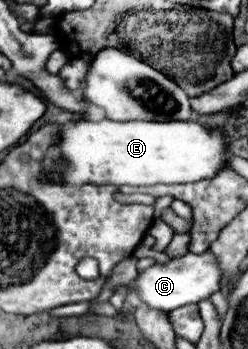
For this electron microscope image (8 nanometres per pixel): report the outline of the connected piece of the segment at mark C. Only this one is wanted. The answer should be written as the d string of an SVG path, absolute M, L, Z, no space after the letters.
M206 250L204 254L186 254L180 258L172 258L168 264L162 264L162 266L158 266L158 264L150 266L148 270L138 274L132 290L150 308L176 310L180 306L206 300L214 292L218 292L220 276L222 276L222 272L220 272L216 256L210 250Z

